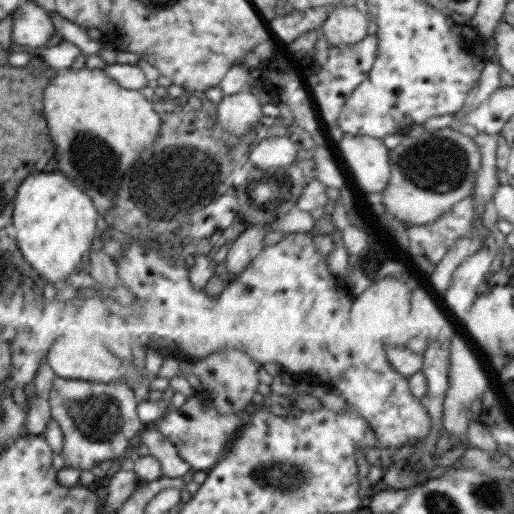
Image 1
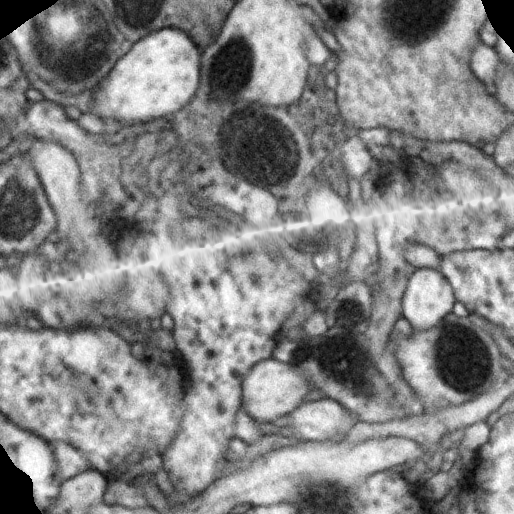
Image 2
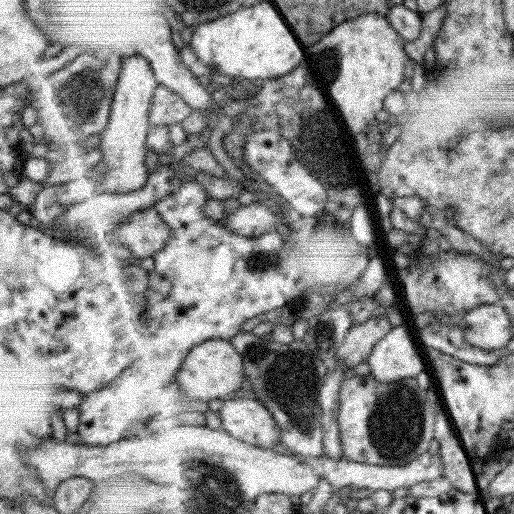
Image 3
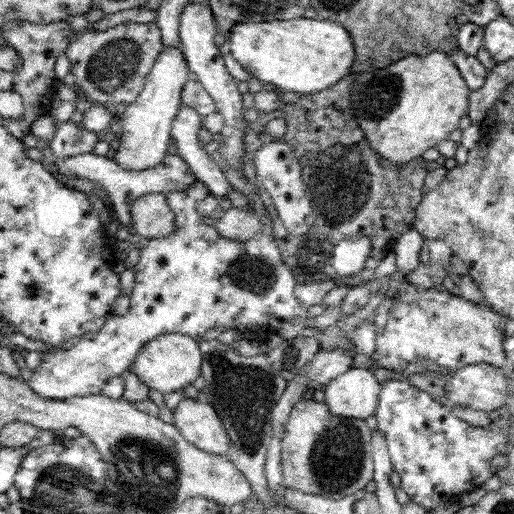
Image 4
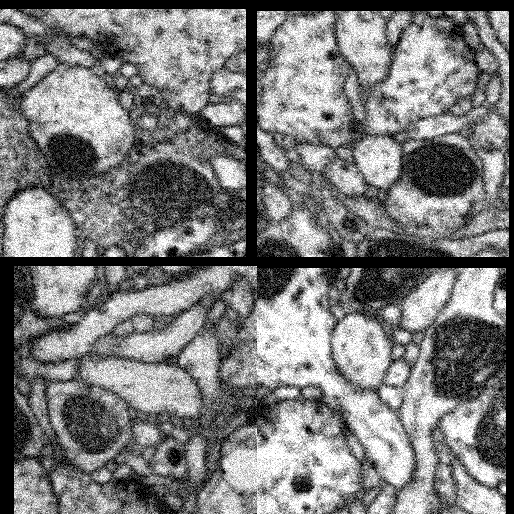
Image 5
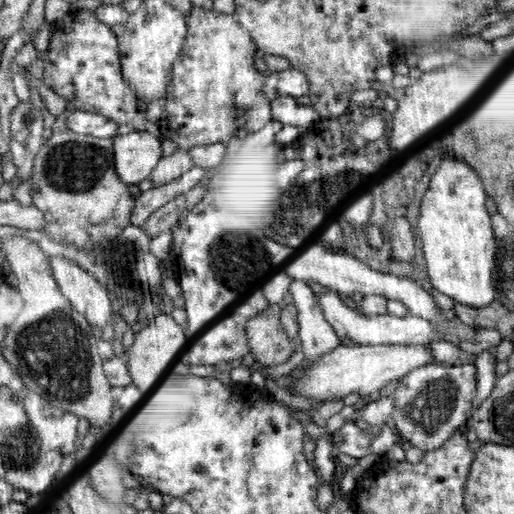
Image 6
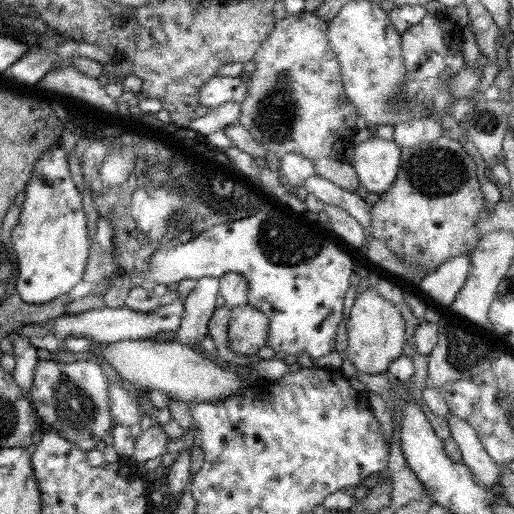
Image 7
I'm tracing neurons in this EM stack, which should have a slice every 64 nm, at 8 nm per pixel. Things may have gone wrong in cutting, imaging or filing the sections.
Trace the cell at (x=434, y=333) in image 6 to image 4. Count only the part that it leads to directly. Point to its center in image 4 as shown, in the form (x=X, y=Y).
(x=184, y=131)

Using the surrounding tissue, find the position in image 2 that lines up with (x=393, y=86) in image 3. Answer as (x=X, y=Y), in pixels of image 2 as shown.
(x=309, y=39)

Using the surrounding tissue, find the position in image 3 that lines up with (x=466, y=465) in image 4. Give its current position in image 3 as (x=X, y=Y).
(x=498, y=405)

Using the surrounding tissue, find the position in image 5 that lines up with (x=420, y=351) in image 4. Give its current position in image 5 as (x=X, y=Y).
(x=330, y=97)

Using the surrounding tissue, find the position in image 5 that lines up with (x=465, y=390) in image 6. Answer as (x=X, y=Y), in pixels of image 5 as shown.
(x=55, y=406)

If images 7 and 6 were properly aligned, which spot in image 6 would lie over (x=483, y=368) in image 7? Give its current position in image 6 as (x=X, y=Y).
(x=53, y=400)

